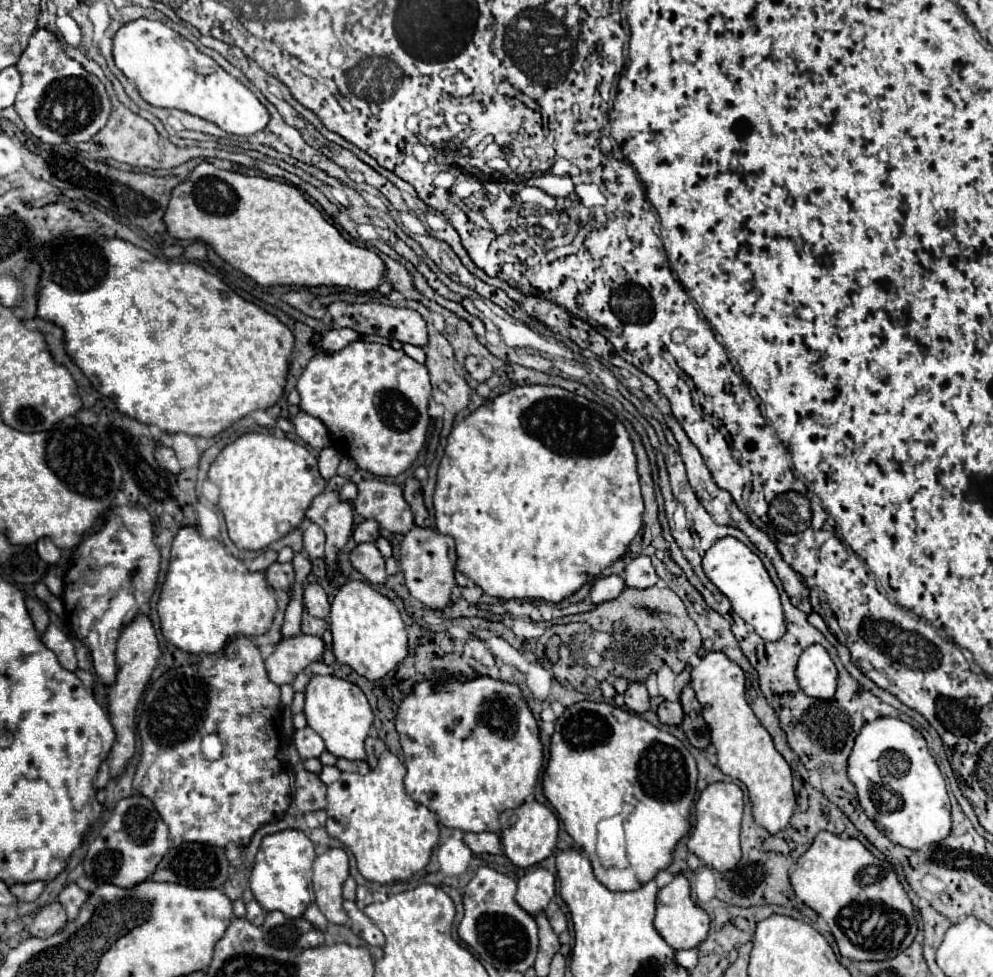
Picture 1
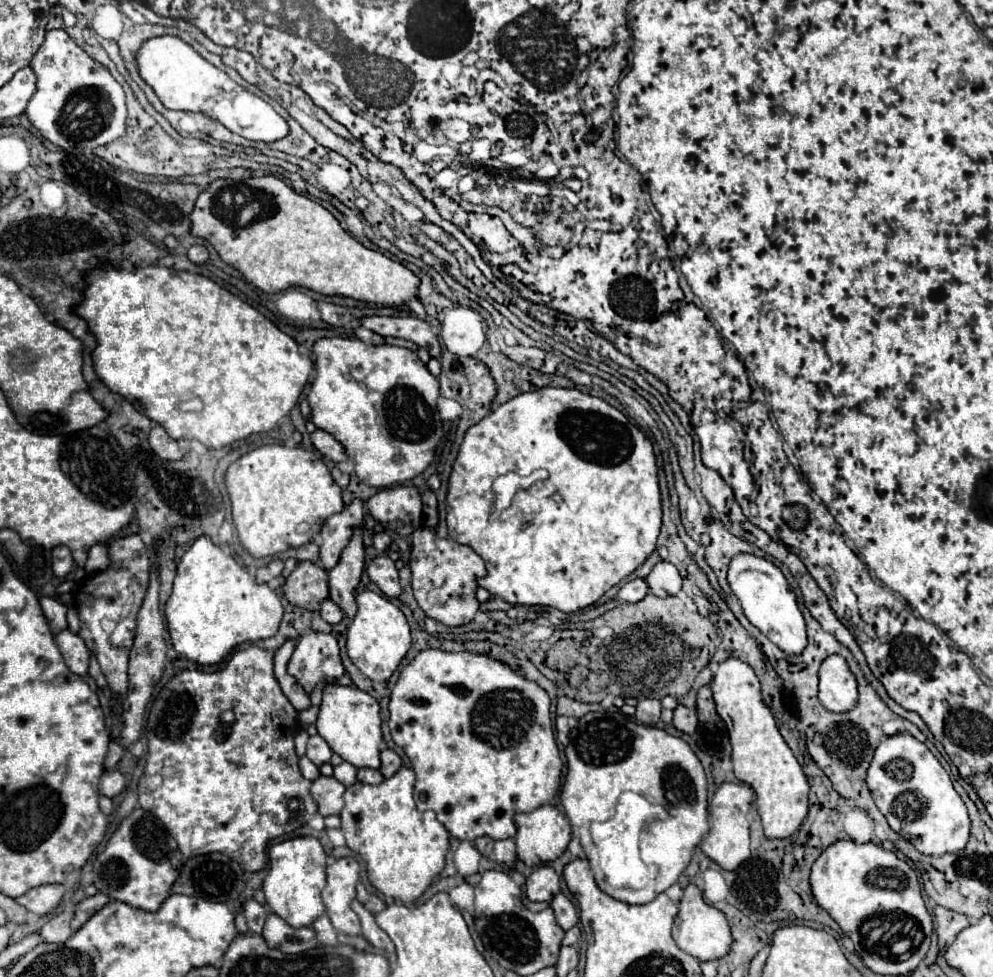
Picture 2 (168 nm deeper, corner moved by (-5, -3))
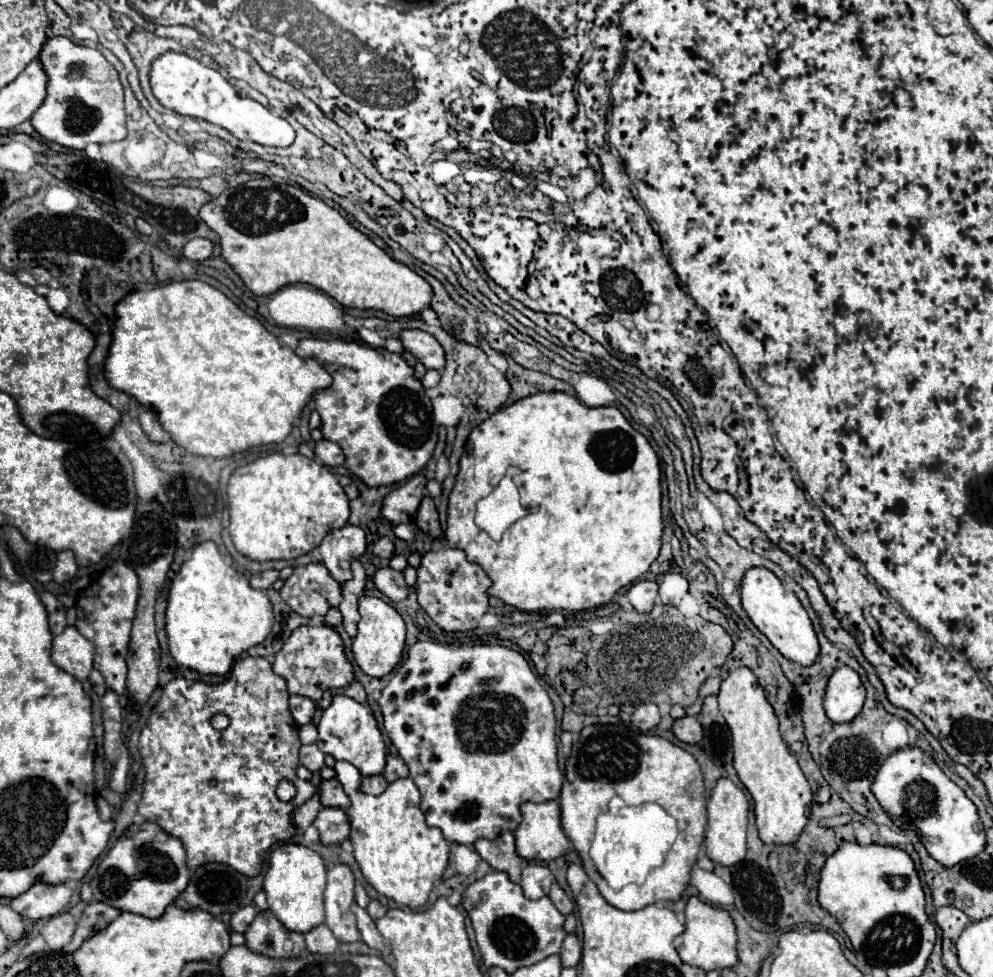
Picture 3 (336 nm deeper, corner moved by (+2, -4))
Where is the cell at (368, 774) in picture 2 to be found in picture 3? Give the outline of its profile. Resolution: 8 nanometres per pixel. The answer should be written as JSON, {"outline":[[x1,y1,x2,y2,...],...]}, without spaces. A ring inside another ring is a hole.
{"outline":[[376,774,376,776,364,776,362,784,360,784,360,790,366,792,366,794,374,794,376,796,376,794,384,792,386,786,388,786,388,782,380,774]]}

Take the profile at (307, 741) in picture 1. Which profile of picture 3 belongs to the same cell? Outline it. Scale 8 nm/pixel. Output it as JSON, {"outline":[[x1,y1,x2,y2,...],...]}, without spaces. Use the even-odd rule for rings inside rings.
{"outline":[[304,744,300,748,300,762,310,770,318,772,324,766,324,754,318,750,316,744]]}

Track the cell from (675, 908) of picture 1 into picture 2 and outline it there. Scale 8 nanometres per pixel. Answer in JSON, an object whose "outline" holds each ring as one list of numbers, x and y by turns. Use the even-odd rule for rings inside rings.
{"outline":[[689,883,685,887,681,907,679,907,679,913,677,913,675,923,673,923,673,939,675,939,679,949,683,949,685,953,693,955,699,961,721,959,731,949,731,929,729,929,727,917,719,909,707,905,703,901,701,891,693,883]]}

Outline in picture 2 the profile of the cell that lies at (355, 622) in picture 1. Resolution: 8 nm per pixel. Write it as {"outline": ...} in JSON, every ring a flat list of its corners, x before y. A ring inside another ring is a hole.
{"outline":[[361,591,357,595,357,603,359,611,349,625,347,653,351,661,359,667,359,671,365,673,369,679,387,681,411,647,409,623,401,609,397,609,391,601,373,591]]}

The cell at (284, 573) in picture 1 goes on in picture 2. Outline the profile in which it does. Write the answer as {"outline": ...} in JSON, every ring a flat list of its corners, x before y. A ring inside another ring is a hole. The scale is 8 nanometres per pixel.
{"outline":[[301,561,297,569,287,577,283,593,291,605,317,611,323,599,329,597,327,571,311,561]]}

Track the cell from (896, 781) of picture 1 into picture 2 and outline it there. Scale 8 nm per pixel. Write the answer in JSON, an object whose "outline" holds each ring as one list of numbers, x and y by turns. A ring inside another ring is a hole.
{"outline":[[909,733,881,741,867,771,867,785,889,827,909,839,923,855,945,855,965,849,971,831,967,807,937,757]]}

